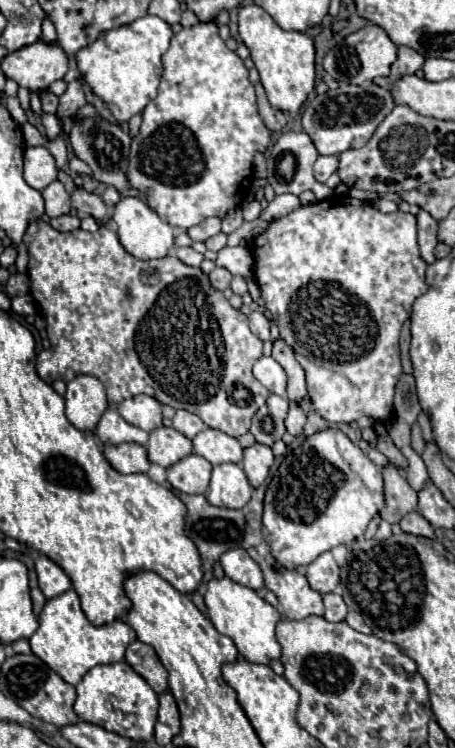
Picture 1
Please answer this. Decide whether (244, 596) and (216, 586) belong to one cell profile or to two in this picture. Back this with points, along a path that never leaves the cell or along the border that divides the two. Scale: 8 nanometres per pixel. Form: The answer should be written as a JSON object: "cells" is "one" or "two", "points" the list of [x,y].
{"cells":"one","points":[[241,597]]}

